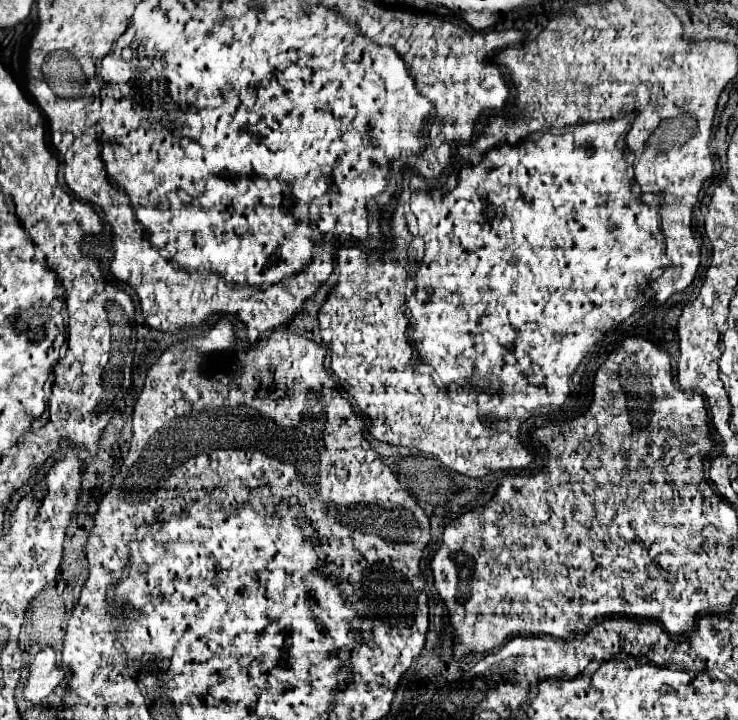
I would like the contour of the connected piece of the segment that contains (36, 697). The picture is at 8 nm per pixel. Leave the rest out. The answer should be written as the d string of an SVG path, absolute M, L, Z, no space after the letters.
M45 647L37 653L35 661L29 667L29 679L23 689L23 697L31 703L41 703L65 677L65 671L59 667L57 657L51 647Z

